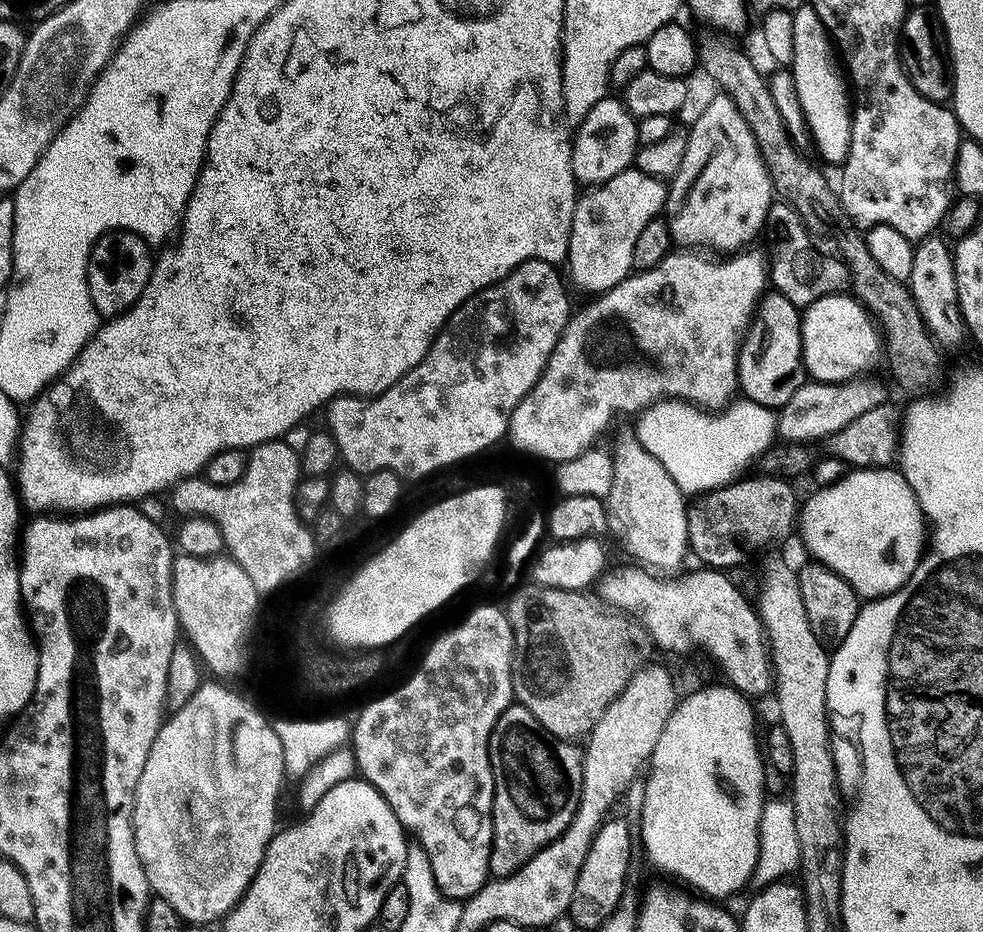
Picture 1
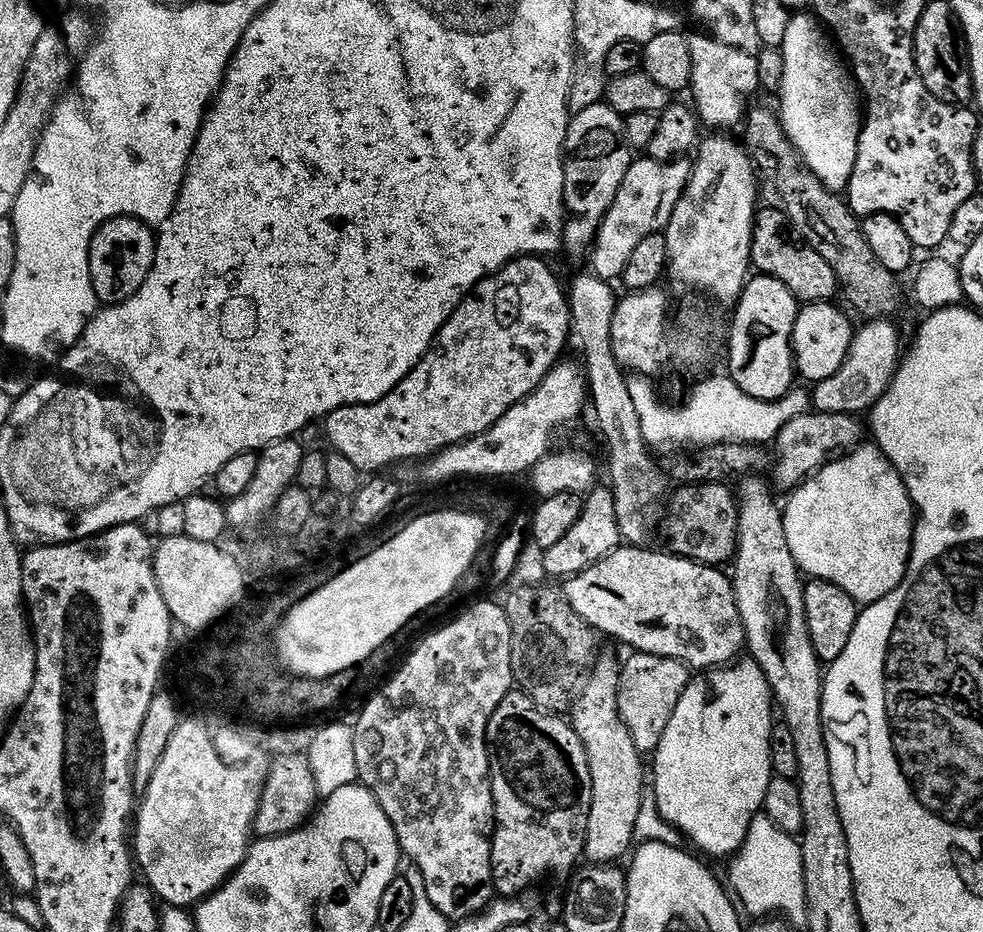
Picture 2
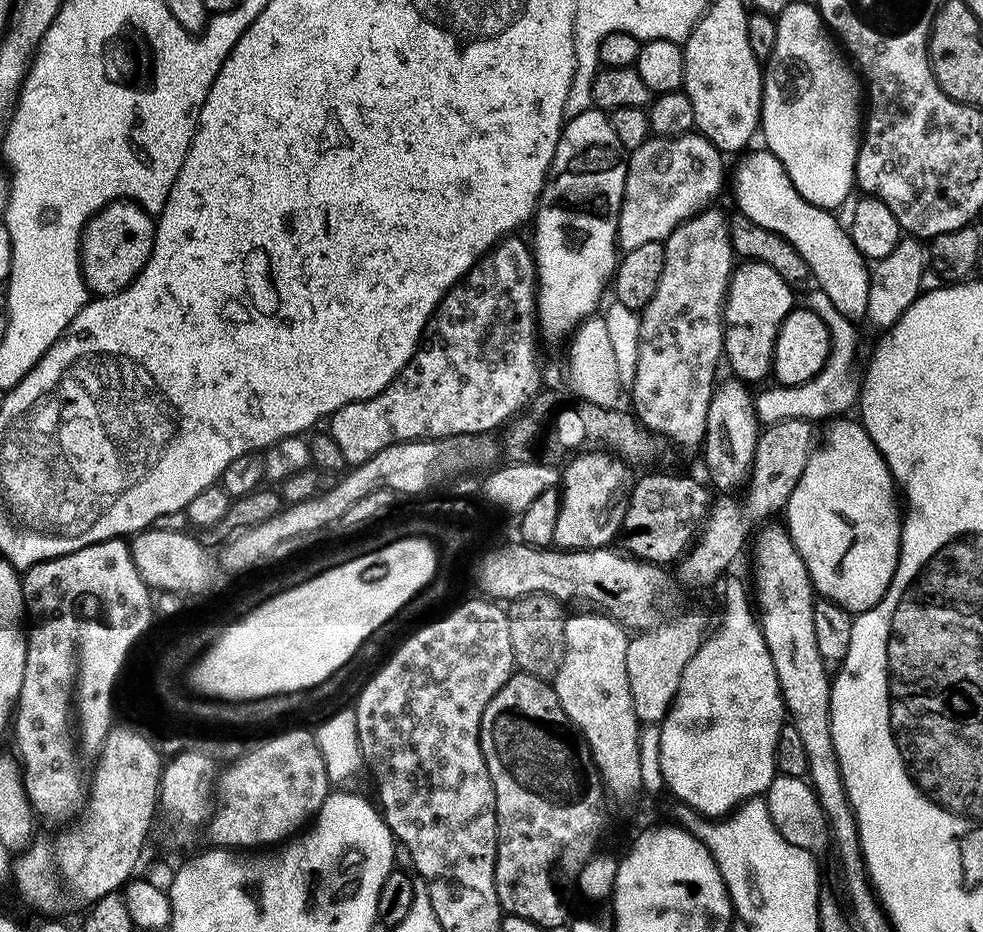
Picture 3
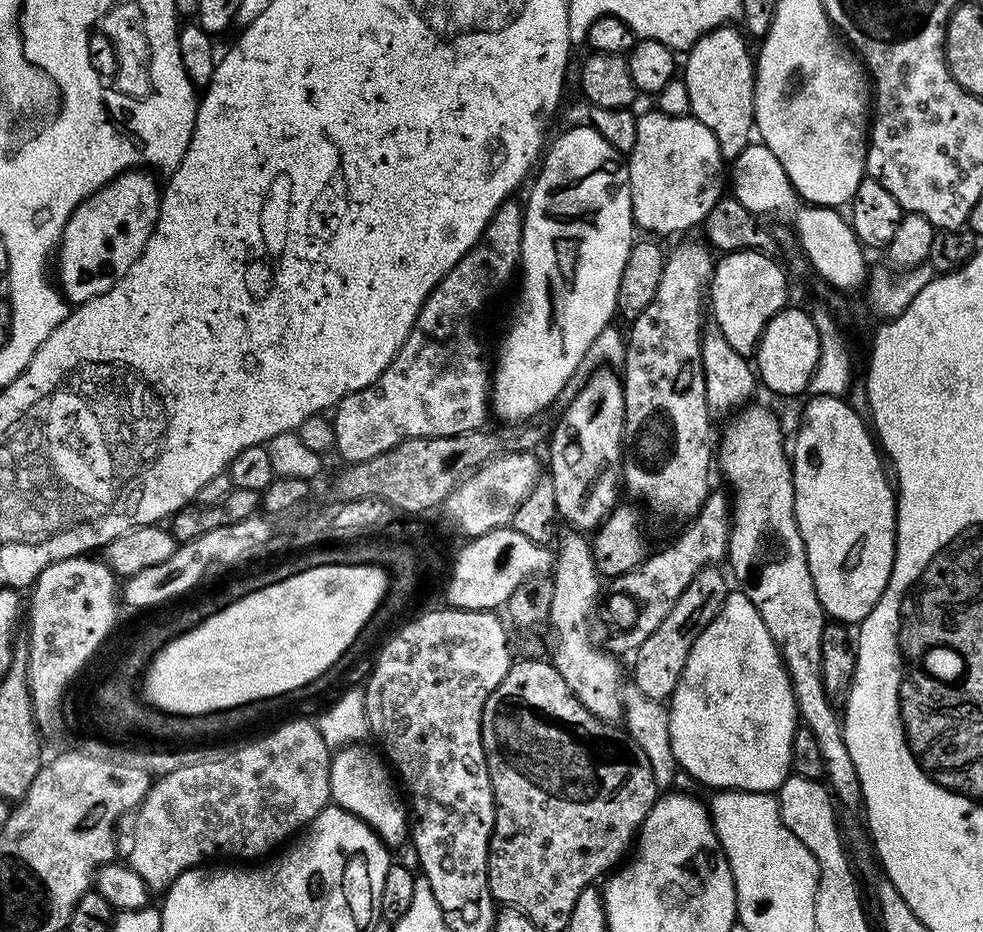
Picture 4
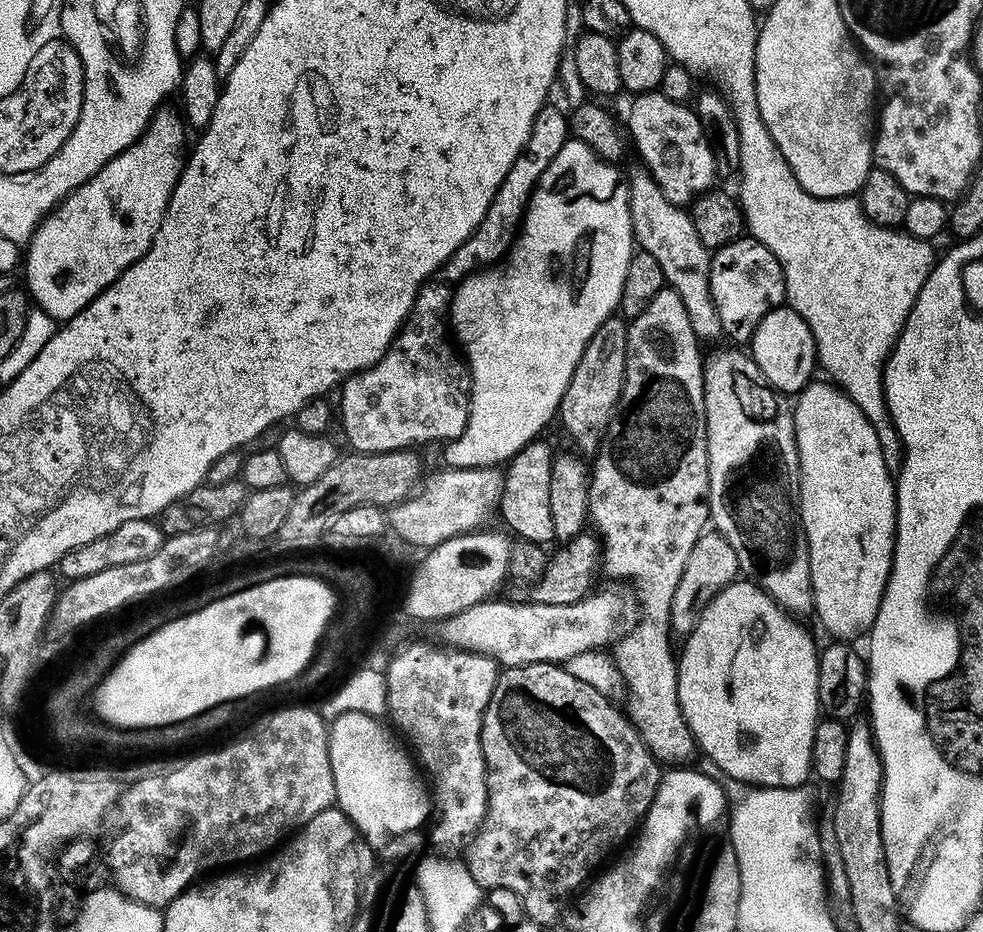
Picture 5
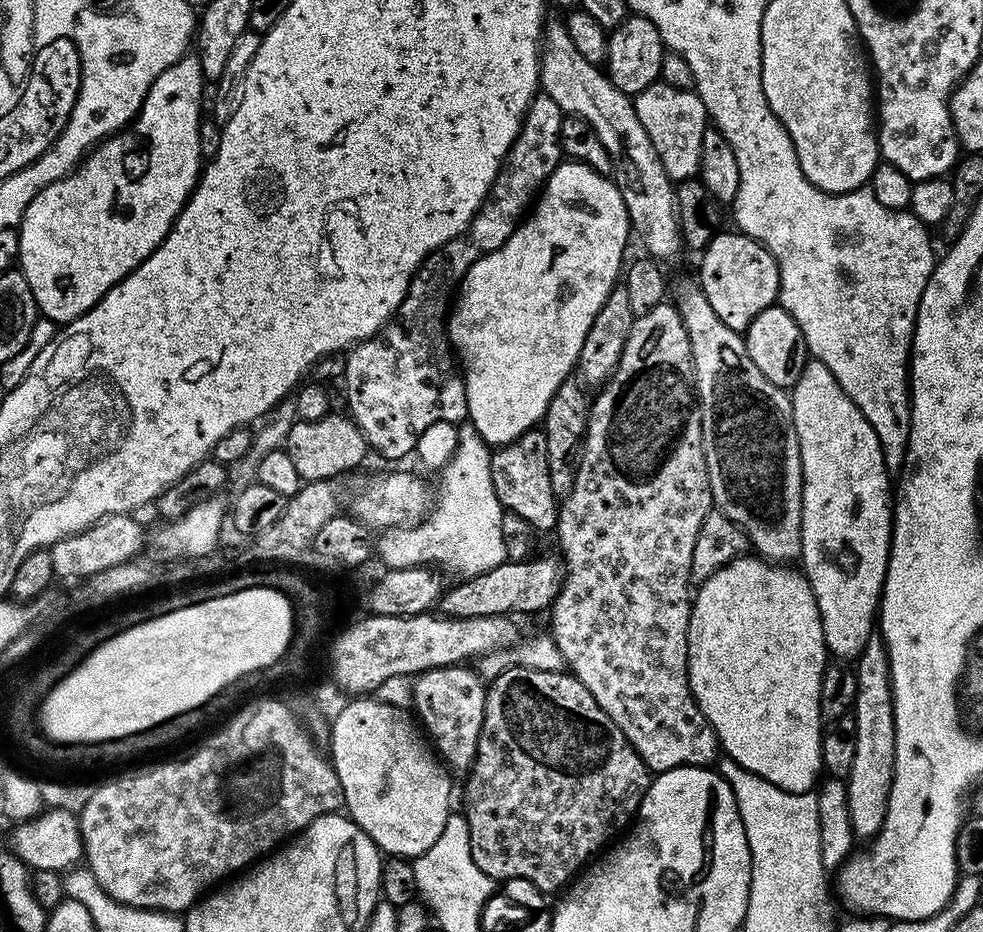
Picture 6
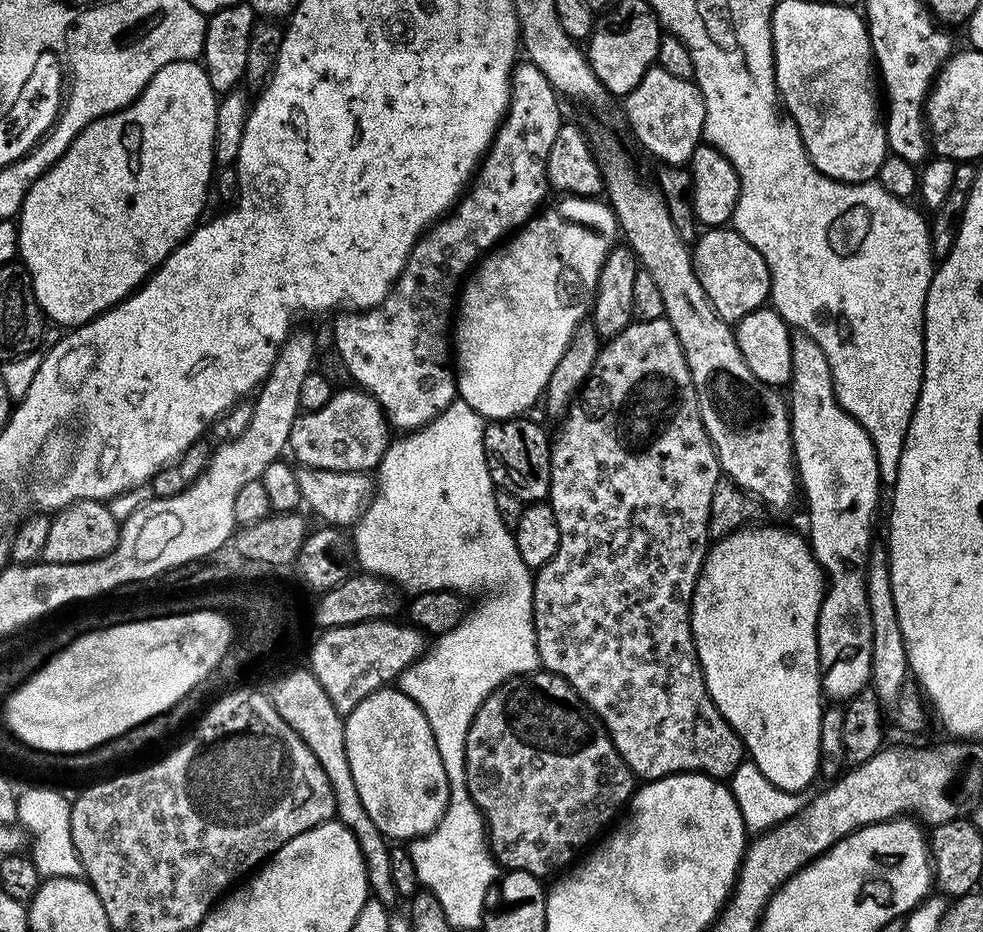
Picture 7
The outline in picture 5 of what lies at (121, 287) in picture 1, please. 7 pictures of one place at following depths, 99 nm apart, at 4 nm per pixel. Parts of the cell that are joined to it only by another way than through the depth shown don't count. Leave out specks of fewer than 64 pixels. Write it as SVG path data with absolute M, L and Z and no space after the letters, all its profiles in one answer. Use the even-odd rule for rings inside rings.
M168 106L161 107L152 115L152 121L148 123L143 134L133 144L126 150L122 150L122 154L118 154L110 162L106 162L106 166L102 166L102 170L98 170L98 174L94 174L82 186L75 188L36 227L35 234L33 234L31 240L26 245L26 268L28 264L28 285L26 285L26 291L39 311L45 312L47 316L51 316L57 322L74 318L98 293L110 287L131 264L138 262L138 258L142 258L142 254L146 254L150 250L150 246L154 242L154 234L158 234L158 226L162 226L162 218L166 214L166 206L170 202L172 191L180 177L180 171L184 169L184 161L186 159L184 132L186 133L186 124L182 119L181 113L179 111L171 112Z

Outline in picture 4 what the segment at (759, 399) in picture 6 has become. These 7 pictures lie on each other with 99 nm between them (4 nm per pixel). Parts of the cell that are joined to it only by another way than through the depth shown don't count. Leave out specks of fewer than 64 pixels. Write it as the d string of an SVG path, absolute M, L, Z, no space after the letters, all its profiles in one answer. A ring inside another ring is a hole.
M736 414L731 417L727 421L729 422L728 425L724 428L724 433L719 433L718 436L718 472L720 468L720 472L722 475L728 479L728 484L732 487L732 492L730 491L730 527L728 530L728 555L726 557L727 563L732 563L732 572L731 575L734 577L736 575L736 580L738 583L739 591L742 591L746 594L746 598L750 598L750 602L754 602L754 606L758 610L758 614L762 614L762 622L766 622L766 630L770 630L770 634L774 638L774 642L776 643L776 648L780 651L780 658L784 662L784 668L788 671L788 677L790 678L790 682L792 683L792 689L794 690L794 698L796 699L796 711L798 713L799 719L802 721L803 727L808 728L814 734L814 738L818 738L818 750L822 750L822 762L824 763L824 780L826 781L826 785L828 791L834 797L835 803L837 805L841 804L852 804L852 803L859 803L860 799L860 783L858 782L858 774L856 773L856 767L854 766L854 762L850 762L850 750L846 750L846 742L844 741L844 730L842 727L842 720L841 717L838 715L837 709L833 708L832 703L828 701L826 698L826 694L824 693L824 687L822 686L822 630L824 629L824 625L826 623L826 617L824 614L824 607L820 605L818 602L818 594L814 590L814 578L810 574L810 566L806 562L806 546L802 542L802 534L798 530L798 518L796 517L796 511L794 510L794 482L792 481L792 462L790 459L790 452L789 449L786 447L784 448L784 432L780 429L780 420L776 416L740 416L744 414Z

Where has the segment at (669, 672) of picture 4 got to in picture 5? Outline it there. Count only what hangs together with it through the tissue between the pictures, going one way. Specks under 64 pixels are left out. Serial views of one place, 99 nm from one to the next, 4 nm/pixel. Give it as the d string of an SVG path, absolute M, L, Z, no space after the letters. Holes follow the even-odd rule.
M704 531L698 542L694 542L694 550L690 550L690 558L686 558L682 578L678 578L678 587L674 590L674 602L670 612L673 633L677 637L687 638L694 626L698 626L702 610L706 610L713 598L740 575L738 554L734 554L734 546L730 546L730 542L726 542L726 538L720 532Z

